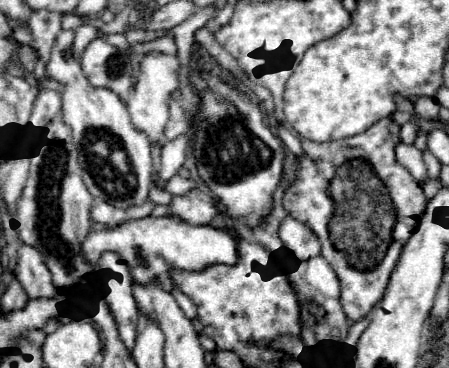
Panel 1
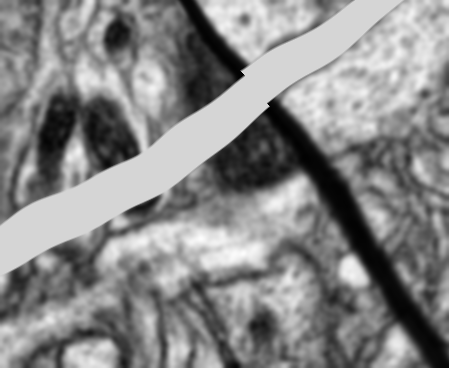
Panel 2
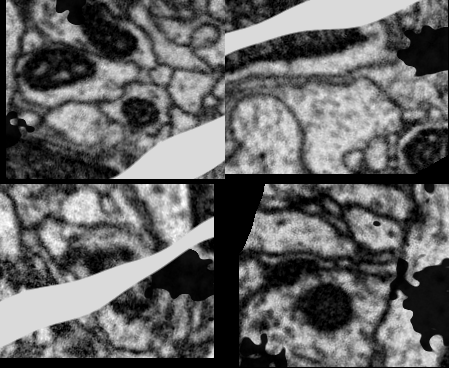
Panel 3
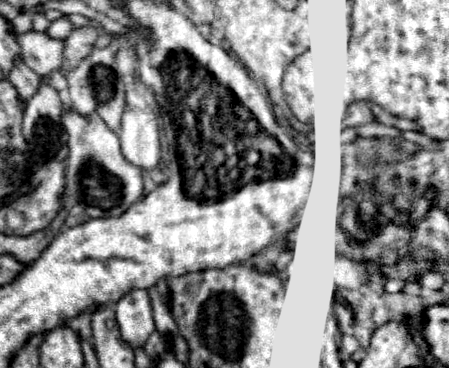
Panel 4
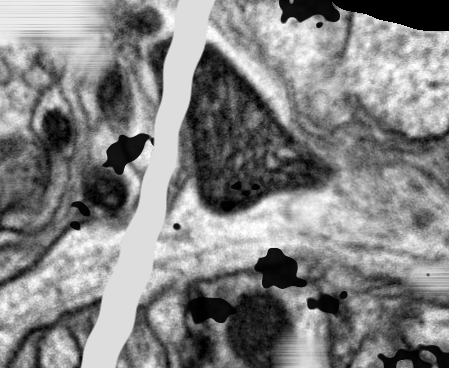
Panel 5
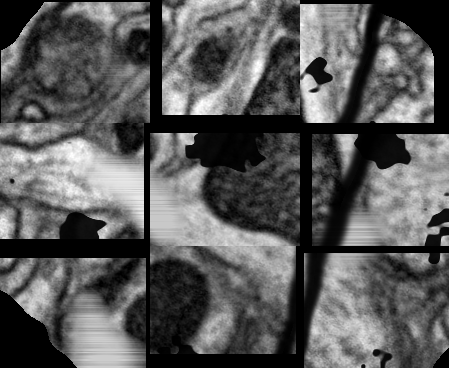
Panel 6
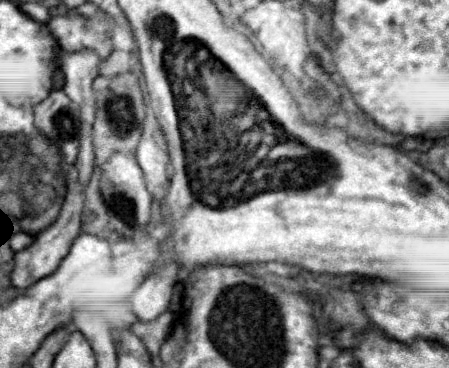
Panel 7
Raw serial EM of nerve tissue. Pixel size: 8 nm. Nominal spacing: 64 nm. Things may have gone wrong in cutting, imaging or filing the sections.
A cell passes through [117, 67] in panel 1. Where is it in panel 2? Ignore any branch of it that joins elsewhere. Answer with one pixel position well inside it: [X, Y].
[112, 39]

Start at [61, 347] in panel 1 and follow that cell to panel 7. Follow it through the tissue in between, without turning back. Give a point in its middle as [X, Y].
[75, 366]

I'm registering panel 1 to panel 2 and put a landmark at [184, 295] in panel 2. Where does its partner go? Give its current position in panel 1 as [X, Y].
[158, 286]

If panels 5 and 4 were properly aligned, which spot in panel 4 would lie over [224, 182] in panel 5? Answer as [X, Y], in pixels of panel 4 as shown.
[203, 178]

